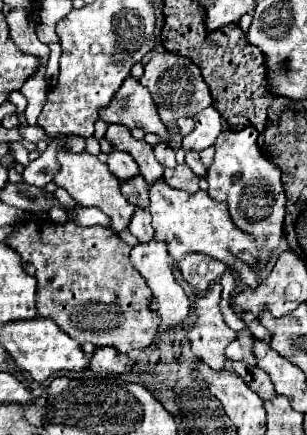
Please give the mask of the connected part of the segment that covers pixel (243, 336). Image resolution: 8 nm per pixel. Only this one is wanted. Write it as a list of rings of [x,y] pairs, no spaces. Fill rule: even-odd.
[[[248,330],[238,332],[236,340],[234,340],[232,344],[228,344],[226,356],[228,356],[230,360],[244,360],[244,362],[256,366],[254,354],[252,354],[252,334],[250,334]]]

